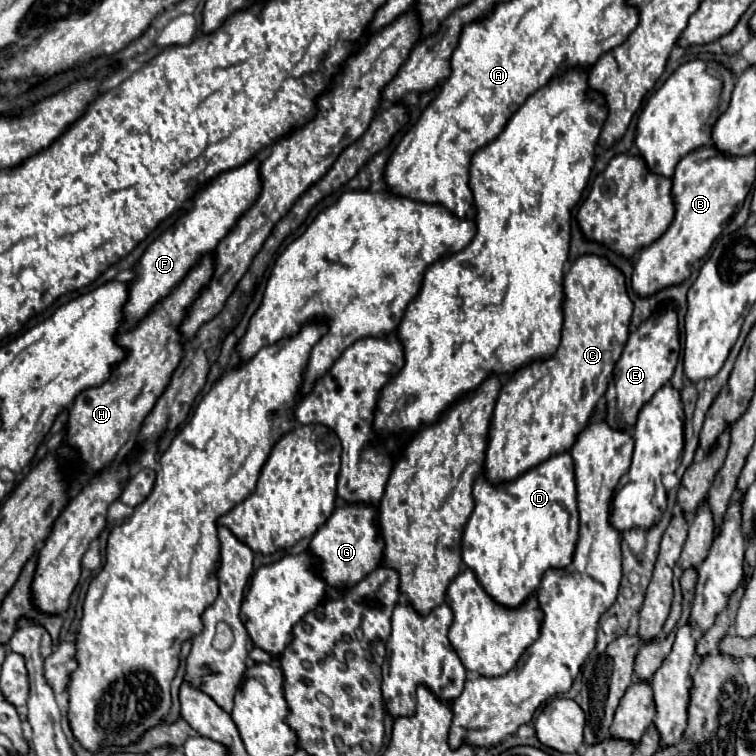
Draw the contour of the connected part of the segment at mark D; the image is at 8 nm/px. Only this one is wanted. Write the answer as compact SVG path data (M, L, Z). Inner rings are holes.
M569 452L557 454L547 462L531 468L513 482L501 482L493 486L483 476L473 486L475 508L469 516L463 532L463 564L473 570L483 590L505 608L519 608L529 600L541 584L541 578L551 568L565 568L573 560L575 544L579 538L579 512L577 512L577 488L573 474L573 458Z

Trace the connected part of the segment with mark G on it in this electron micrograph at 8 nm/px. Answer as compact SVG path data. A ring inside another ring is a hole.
M365 504L339 506L327 518L327 522L315 532L309 542L309 552L315 552L323 560L323 580L331 588L351 588L363 576L369 576L383 558L383 542L379 542L377 530L377 510Z

